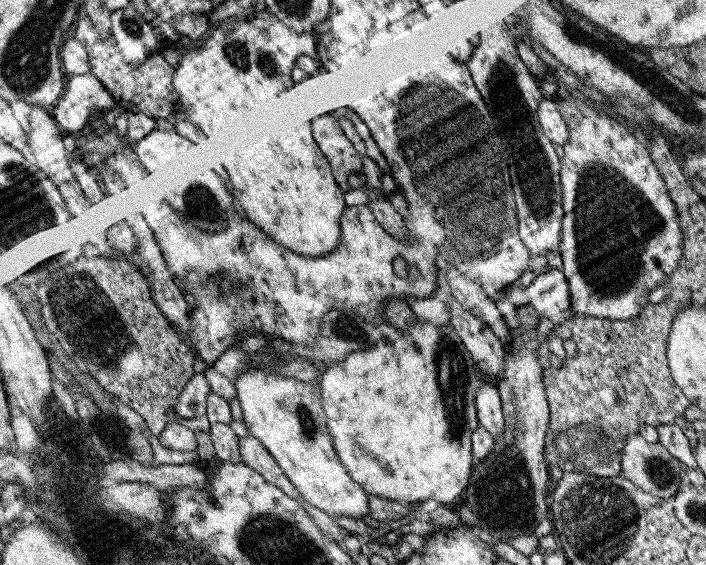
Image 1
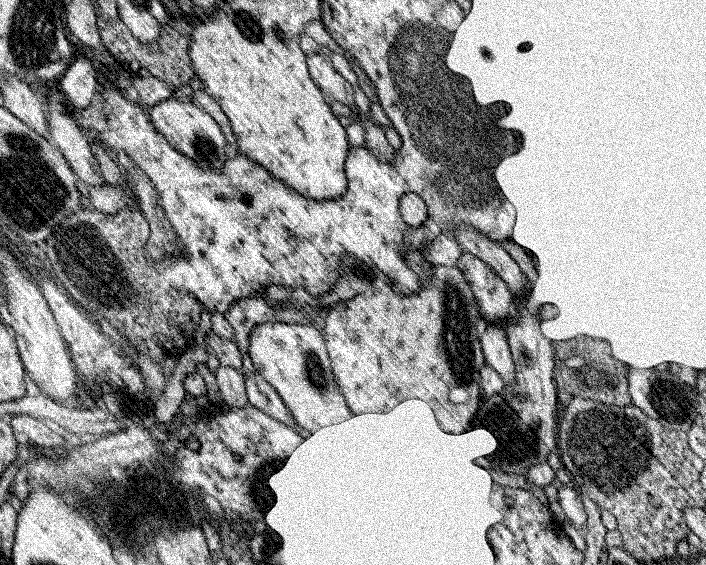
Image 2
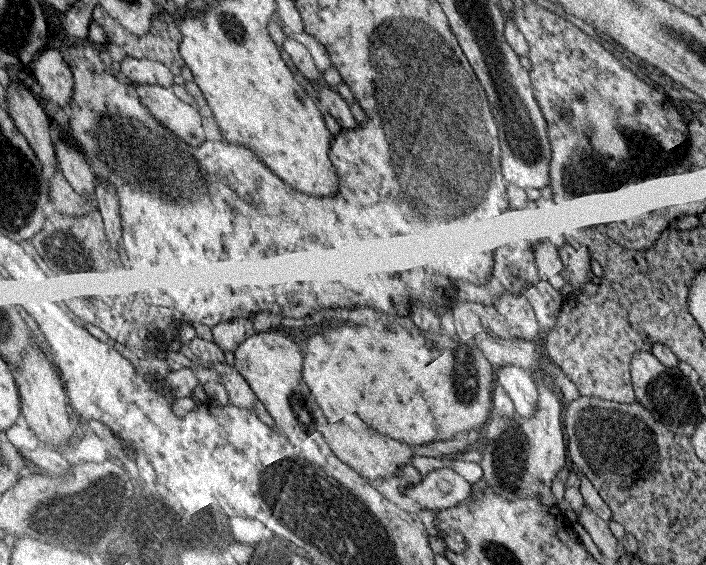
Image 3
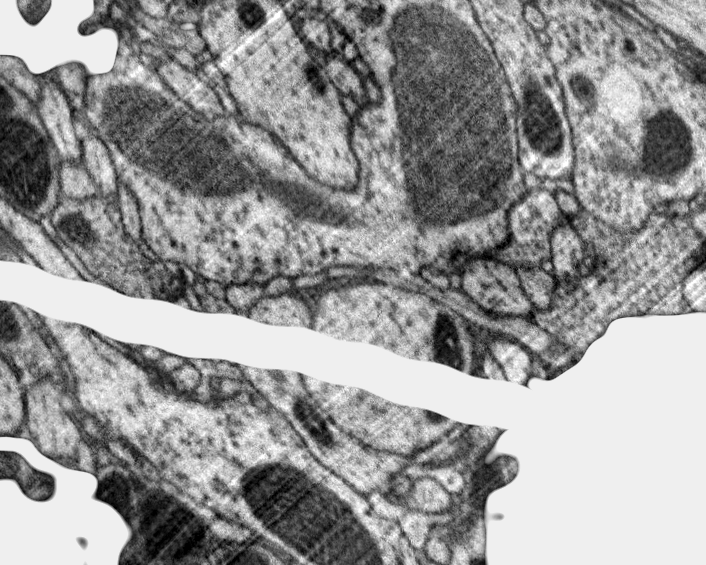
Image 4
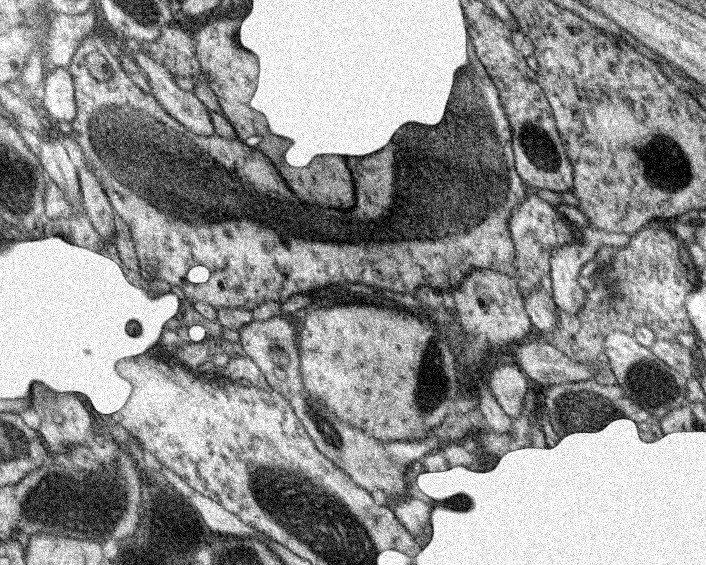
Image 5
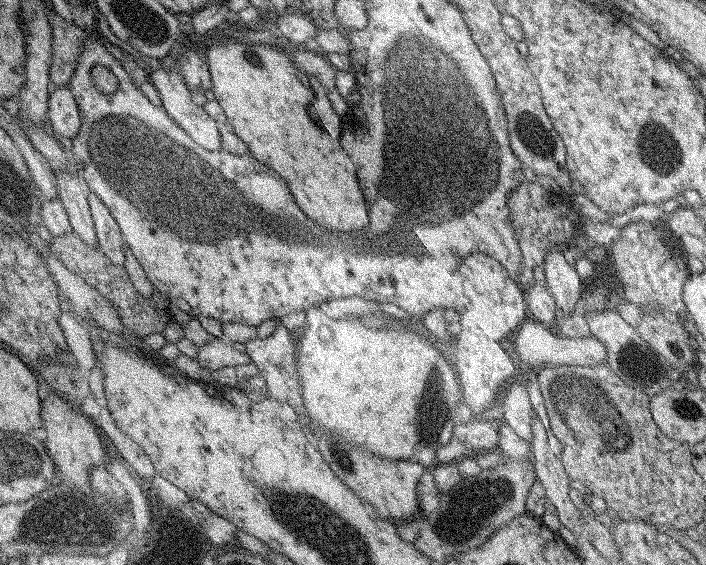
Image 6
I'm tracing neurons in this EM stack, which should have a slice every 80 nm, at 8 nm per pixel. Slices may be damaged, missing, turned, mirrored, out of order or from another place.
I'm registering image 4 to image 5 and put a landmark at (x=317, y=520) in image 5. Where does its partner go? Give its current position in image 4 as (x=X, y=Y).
(x=316, y=524)

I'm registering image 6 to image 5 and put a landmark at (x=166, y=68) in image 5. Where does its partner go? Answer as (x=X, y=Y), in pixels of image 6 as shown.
(x=175, y=84)

